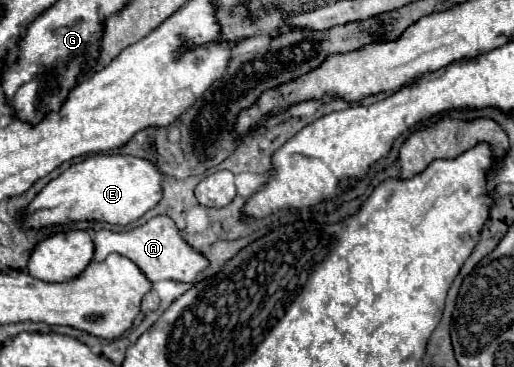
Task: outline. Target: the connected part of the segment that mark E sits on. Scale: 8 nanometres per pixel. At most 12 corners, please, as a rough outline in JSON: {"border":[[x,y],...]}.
{"border":[[88,156],[44,186],[24,226],[136,222],[160,202],[146,158]]}

